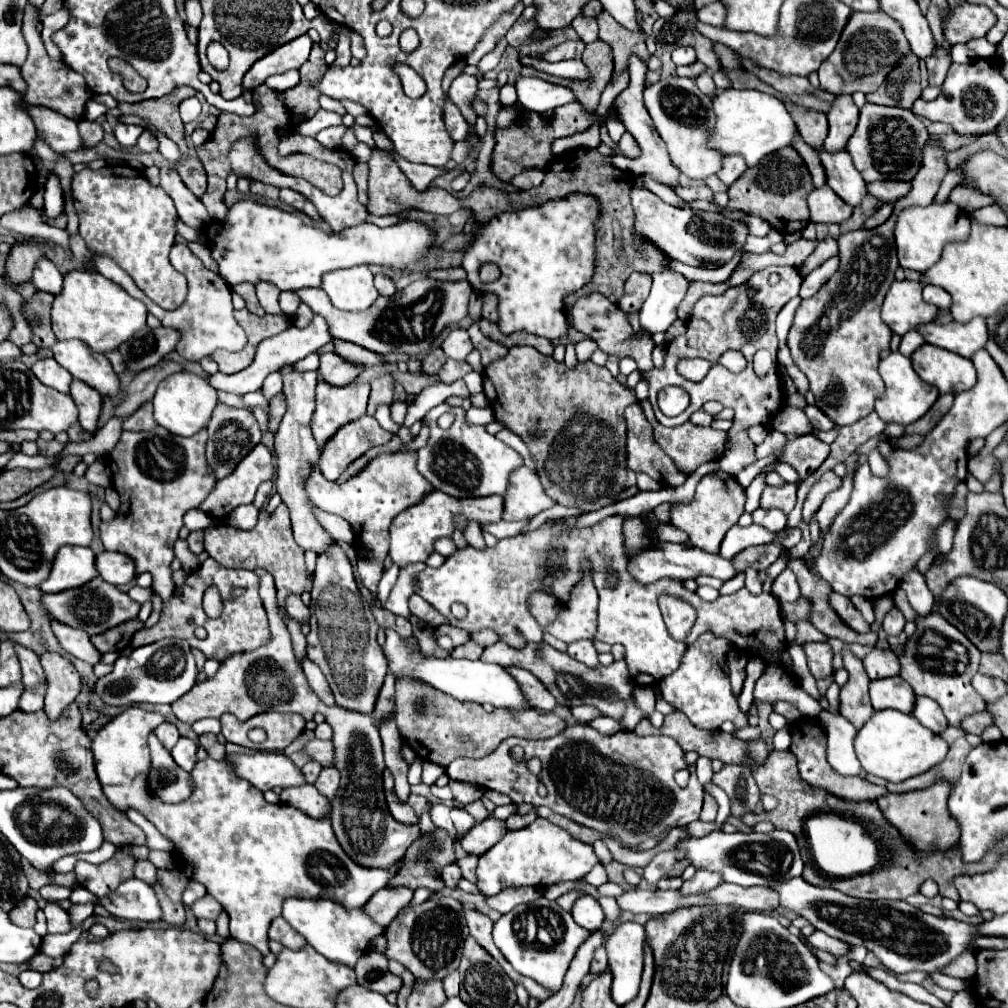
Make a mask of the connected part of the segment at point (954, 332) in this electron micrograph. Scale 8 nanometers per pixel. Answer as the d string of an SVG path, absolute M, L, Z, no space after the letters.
M980 316L972 318L972 322L966 322L966 324L962 322L948 322L948 324L926 322L926 324L920 324L916 330L924 334L924 342L956 352L964 358L970 358L976 350L984 348L988 340L986 320Z

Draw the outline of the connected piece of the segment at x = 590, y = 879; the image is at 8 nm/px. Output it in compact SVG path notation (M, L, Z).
M596 864L596 868L592 868L592 872L588 876L584 876L584 880L590 884L590 886L600 886L606 882L606 870L602 864Z

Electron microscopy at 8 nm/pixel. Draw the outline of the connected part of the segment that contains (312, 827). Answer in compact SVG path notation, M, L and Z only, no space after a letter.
M138 706L126 708L124 712L110 718L94 736L92 752L98 778L102 782L102 790L108 800L118 808L136 808L142 812L164 836L168 836L174 846L176 854L182 860L188 860L194 866L194 880L202 882L210 896L214 896L230 914L230 936L256 946L262 954L268 954L268 928L270 922L280 916L282 902L288 896L296 898L334 898L334 902L342 904L344 908L360 908L364 906L370 896L384 888L388 880L400 872L402 860L394 866L386 868L366 868L352 858L338 846L338 840L332 832L330 818L314 820L304 812L290 808L286 804L268 804L260 790L250 786L250 782L238 778L222 760L206 758L196 762L192 770L194 778L194 792L186 802L180 804L162 804L150 798L146 788L146 778L150 770L150 750L148 750L148 734L166 720L162 714L146 712Z

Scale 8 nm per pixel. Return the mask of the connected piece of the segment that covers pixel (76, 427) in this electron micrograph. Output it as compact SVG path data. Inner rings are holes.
M78 422L68 428L68 436L70 436L70 442L80 442L80 440L90 440L92 438L92 434L82 430L82 426Z

